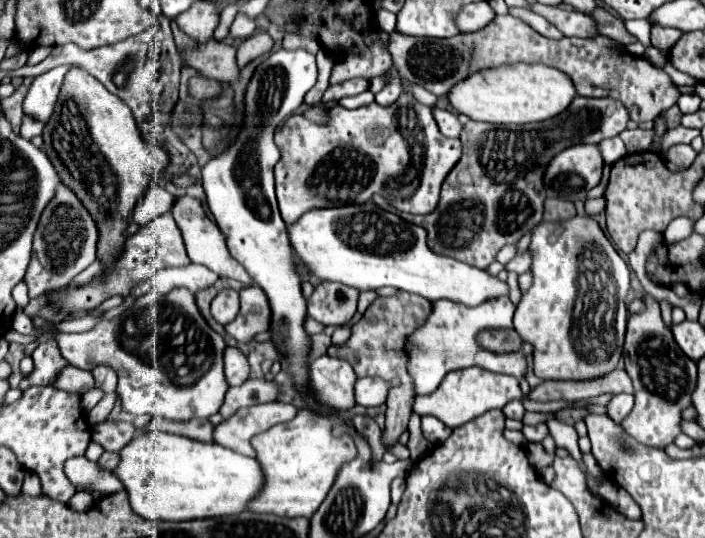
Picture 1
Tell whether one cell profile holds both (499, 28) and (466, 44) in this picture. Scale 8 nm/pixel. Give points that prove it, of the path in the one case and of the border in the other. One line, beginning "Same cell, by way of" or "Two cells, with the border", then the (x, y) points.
Same cell, by way of (481, 35)

